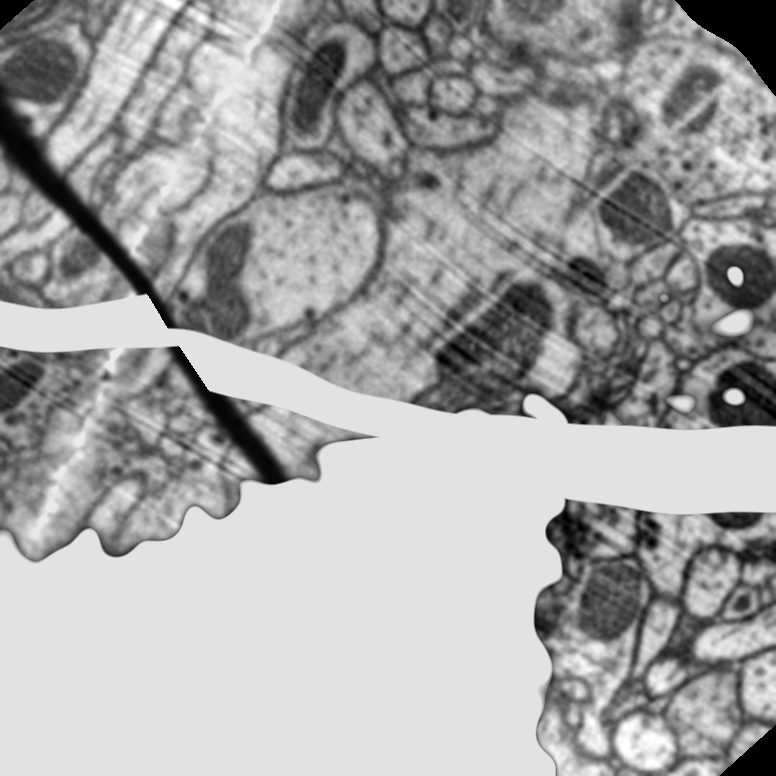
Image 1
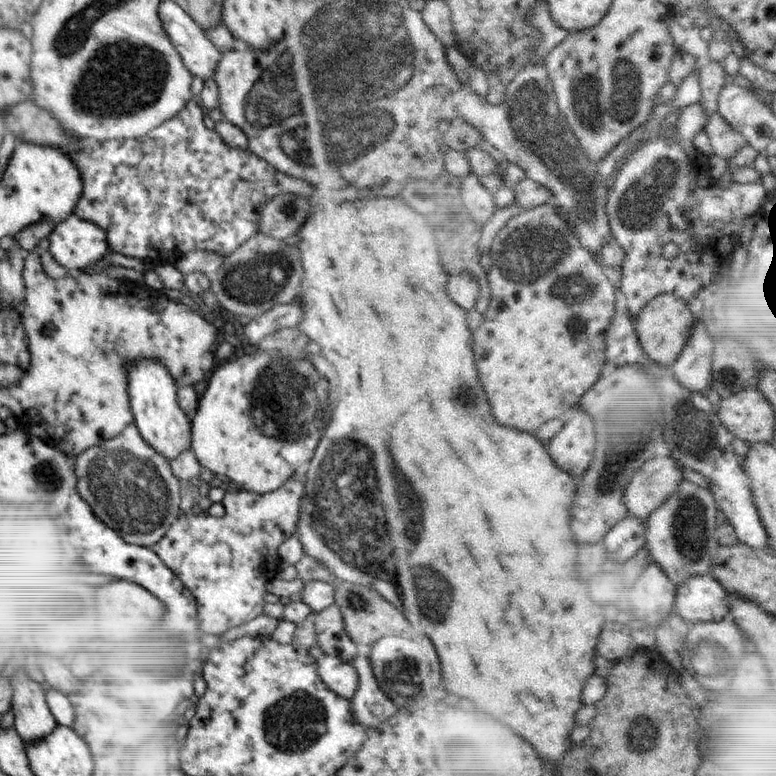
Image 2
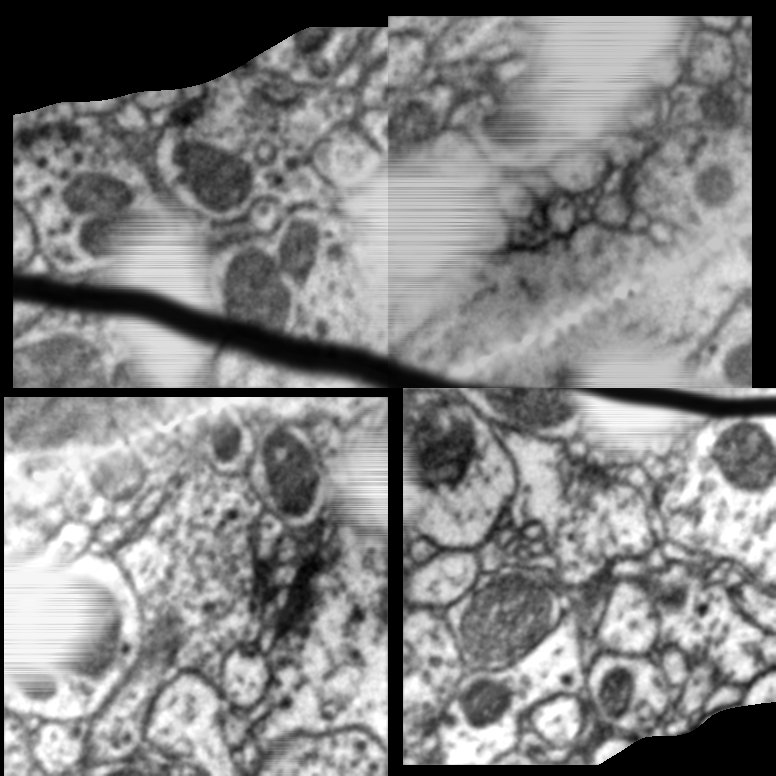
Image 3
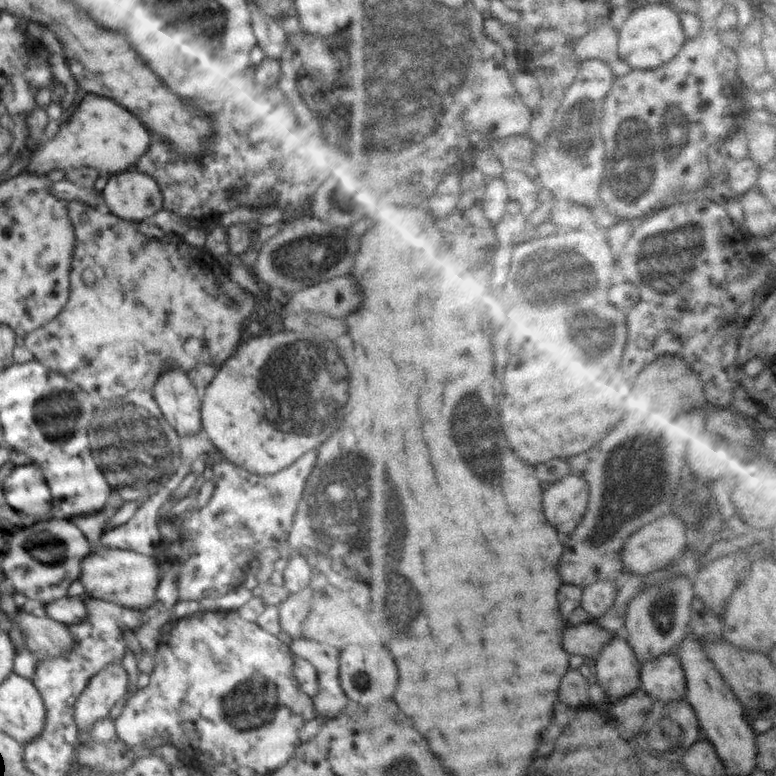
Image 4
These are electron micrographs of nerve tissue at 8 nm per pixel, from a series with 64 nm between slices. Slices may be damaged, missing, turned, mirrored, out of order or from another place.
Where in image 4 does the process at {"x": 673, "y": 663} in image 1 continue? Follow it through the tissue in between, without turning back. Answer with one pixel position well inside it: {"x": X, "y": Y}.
{"x": 25, "y": 490}

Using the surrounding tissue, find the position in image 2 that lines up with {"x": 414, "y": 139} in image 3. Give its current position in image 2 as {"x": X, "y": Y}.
{"x": 679, "y": 438}

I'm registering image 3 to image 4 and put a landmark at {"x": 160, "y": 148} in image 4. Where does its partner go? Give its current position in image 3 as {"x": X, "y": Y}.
{"x": 195, "y": 653}

